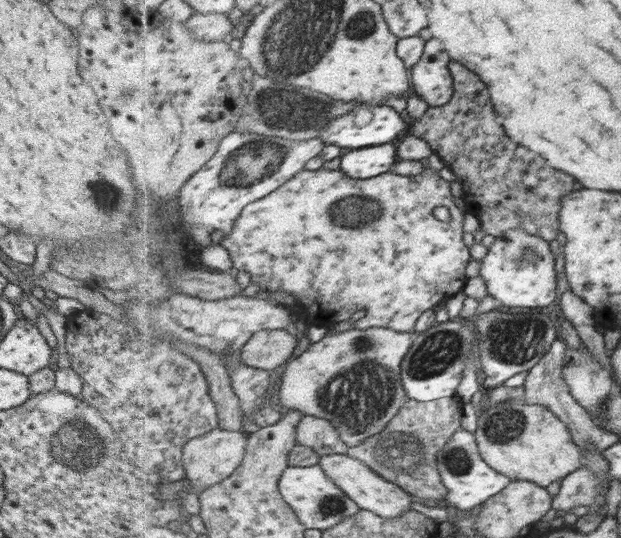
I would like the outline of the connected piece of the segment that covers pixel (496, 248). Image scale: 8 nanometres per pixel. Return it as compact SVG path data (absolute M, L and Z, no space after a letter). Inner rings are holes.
M517 227L496 236L481 261L479 274L487 282L490 295L503 308L544 308L556 300L558 278L554 270L554 254L547 240Z

